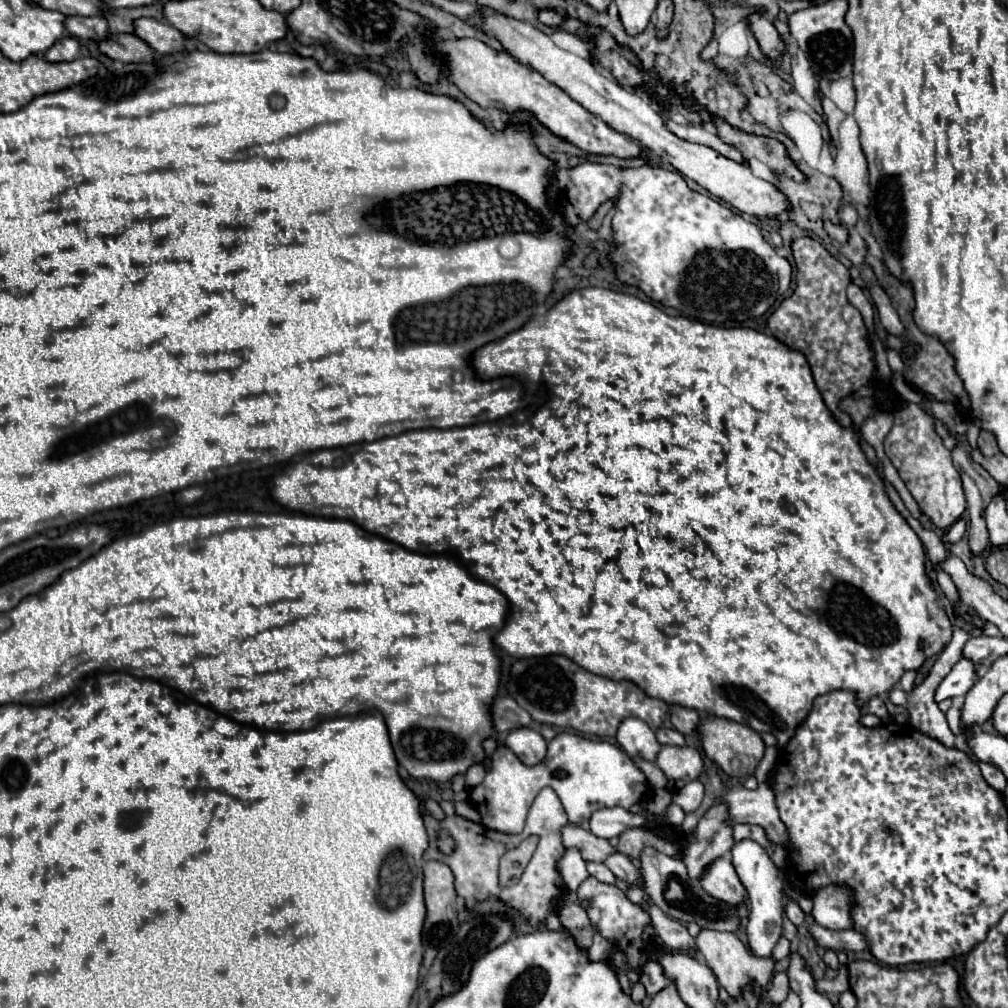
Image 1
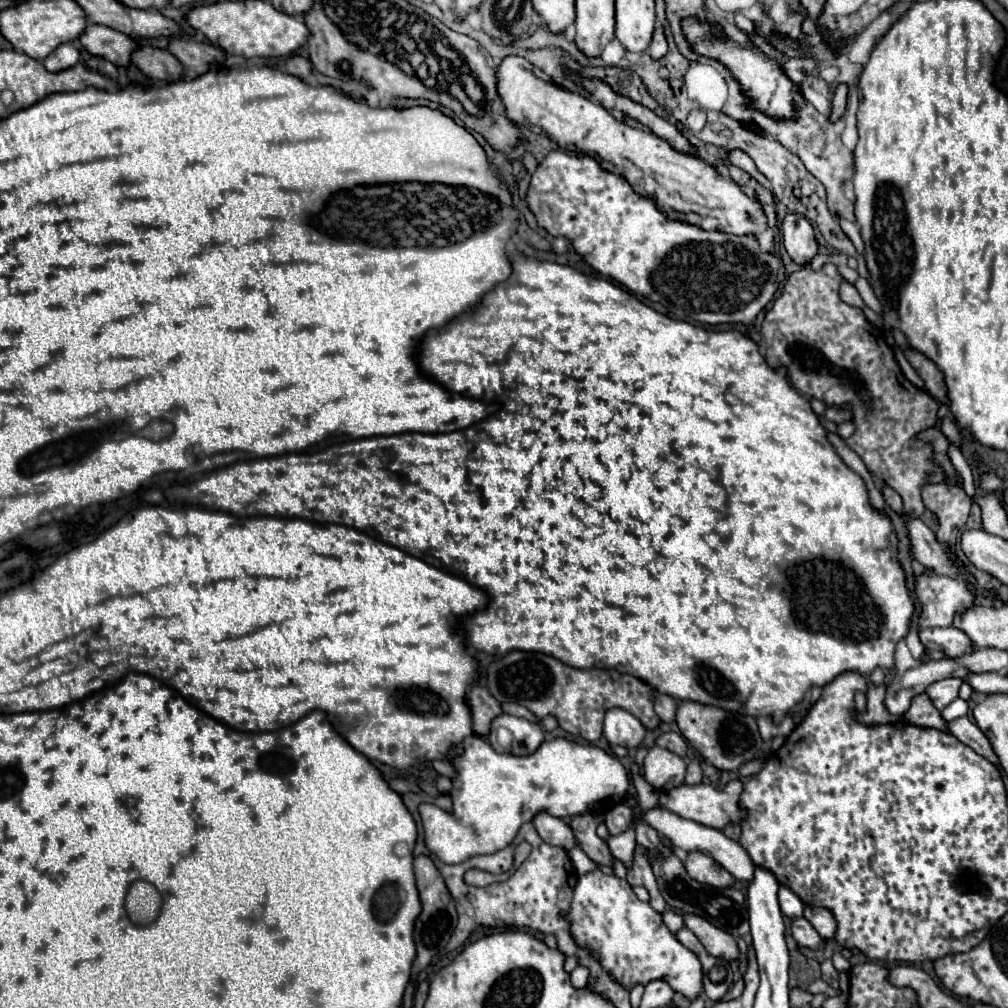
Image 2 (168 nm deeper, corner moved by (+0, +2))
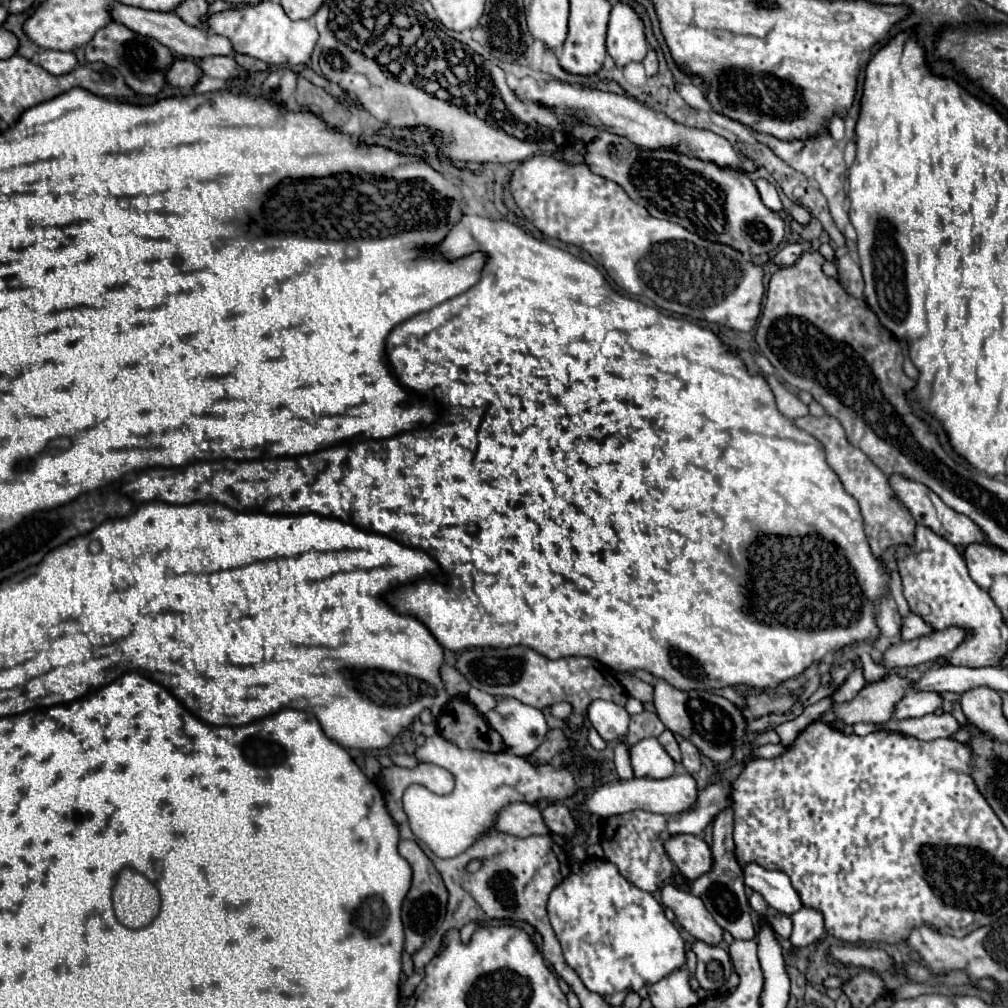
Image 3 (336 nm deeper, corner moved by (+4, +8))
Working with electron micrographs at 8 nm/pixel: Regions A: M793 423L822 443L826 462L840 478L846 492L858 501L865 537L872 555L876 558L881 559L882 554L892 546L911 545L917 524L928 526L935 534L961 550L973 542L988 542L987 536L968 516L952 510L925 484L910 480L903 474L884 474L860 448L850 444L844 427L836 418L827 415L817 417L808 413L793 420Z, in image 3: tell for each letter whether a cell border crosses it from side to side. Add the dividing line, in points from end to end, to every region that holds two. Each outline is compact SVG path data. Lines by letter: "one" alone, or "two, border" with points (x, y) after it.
A: two, border (889, 475), (887, 479), (893, 493), (917, 523)

